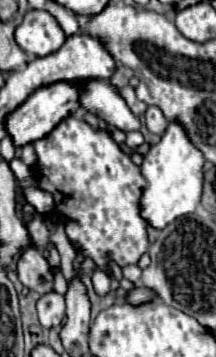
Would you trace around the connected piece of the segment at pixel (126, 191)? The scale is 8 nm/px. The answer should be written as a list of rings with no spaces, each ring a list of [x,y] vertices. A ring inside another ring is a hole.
[[[81,115],[63,119],[47,137],[33,145],[37,155],[37,167],[33,171],[35,185],[51,193],[55,201],[55,209],[49,215],[65,227],[75,249],[95,261],[97,267],[91,275],[95,293],[107,295],[111,291],[109,261],[115,261],[119,267],[137,263],[149,247],[149,223],[141,217],[145,177],[131,157],[113,141],[109,131],[93,129]]]

